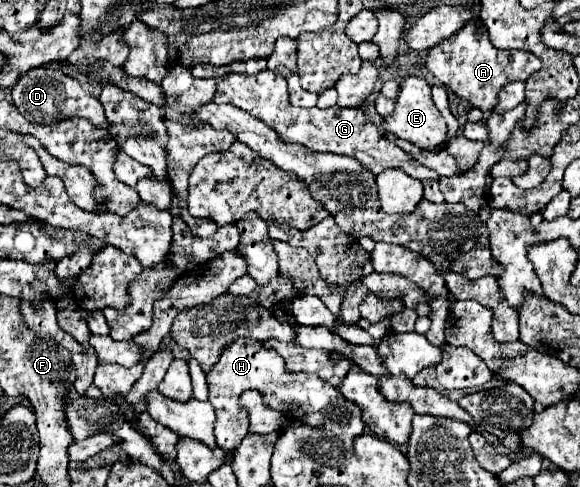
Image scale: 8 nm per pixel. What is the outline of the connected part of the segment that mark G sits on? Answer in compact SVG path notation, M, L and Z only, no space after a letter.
M264 70L256 76L244 76L244 74L230 74L226 78L218 78L218 90L214 96L216 104L232 104L250 116L262 120L272 130L278 132L278 136L284 142L296 142L306 146L308 150L316 152L332 152L332 154L346 154L362 162L372 174L380 174L386 168L404 168L406 174L418 180L438 180L439 176L434 170L420 166L416 160L412 160L404 150L400 150L394 142L386 140L380 130L376 130L376 124L364 114L360 108L340 108L332 106L328 110L320 108L294 108L288 100L288 88L282 76L276 76L270 70Z

